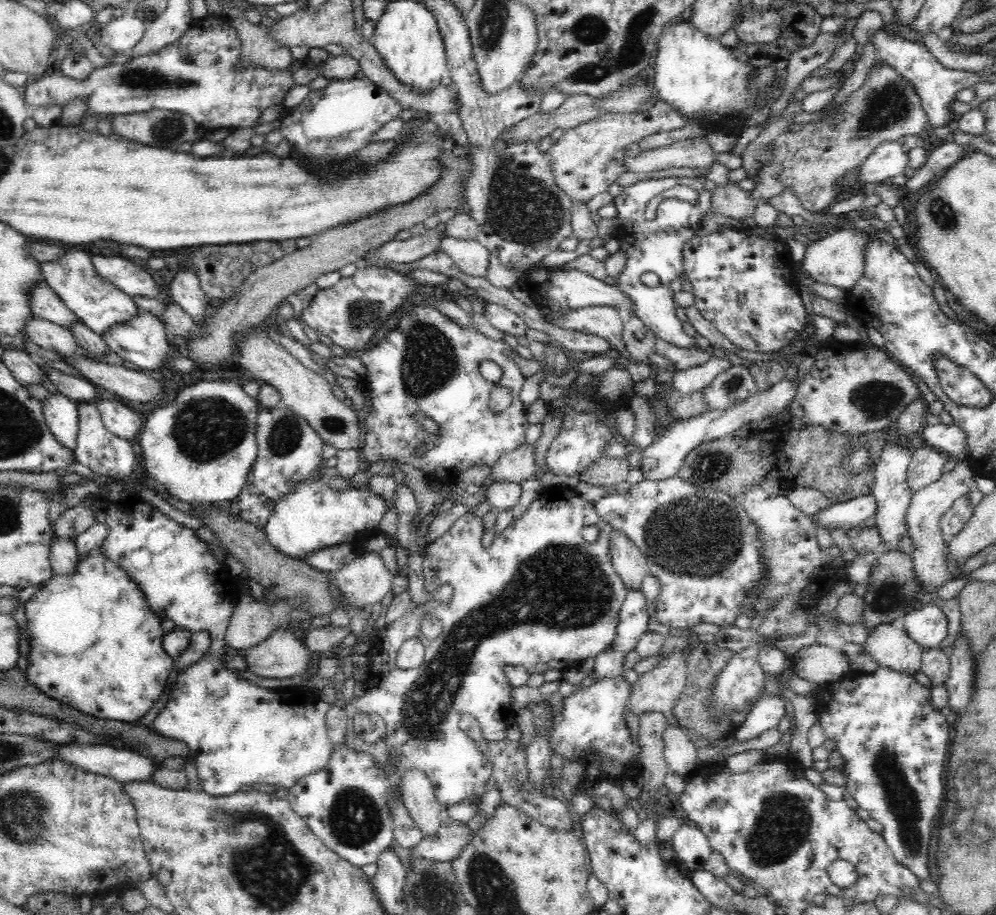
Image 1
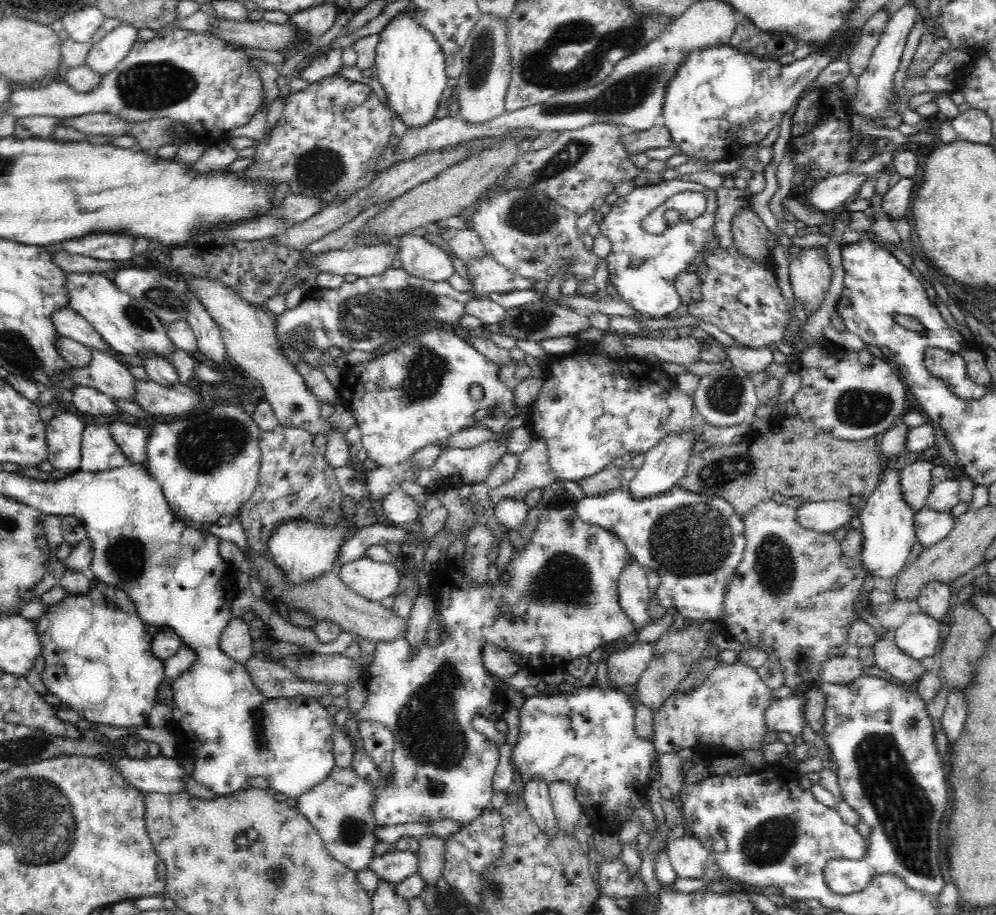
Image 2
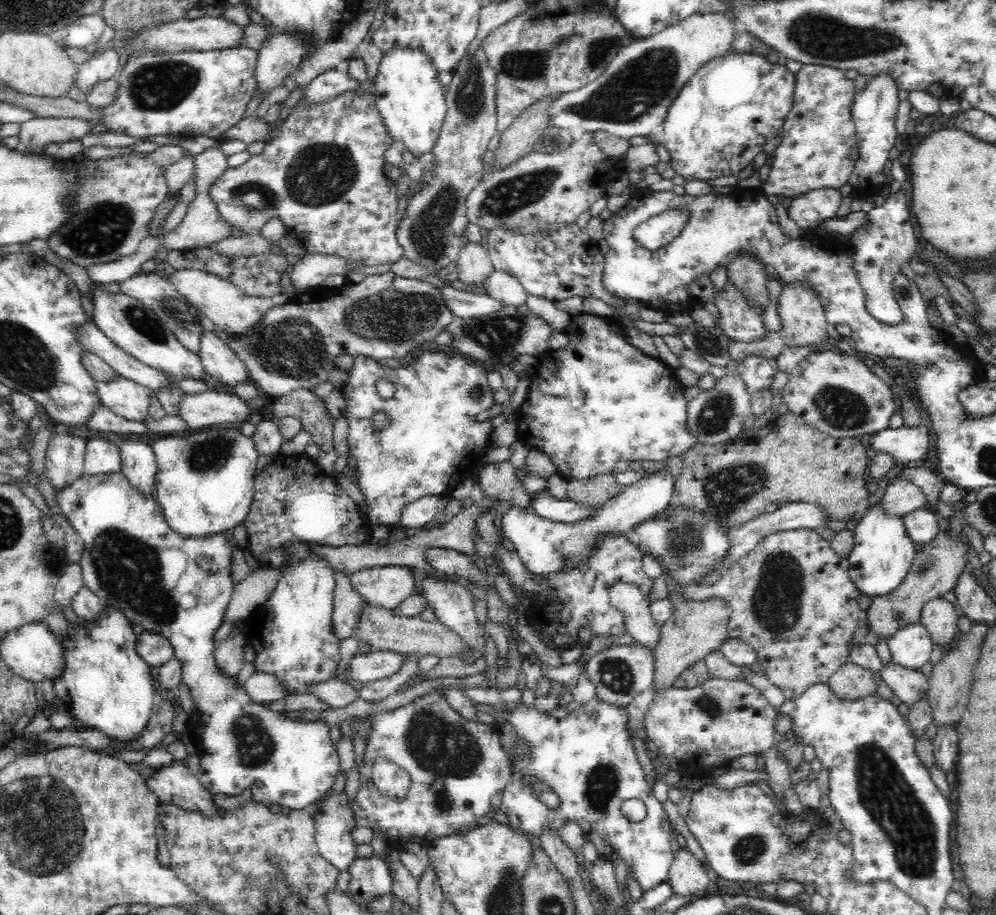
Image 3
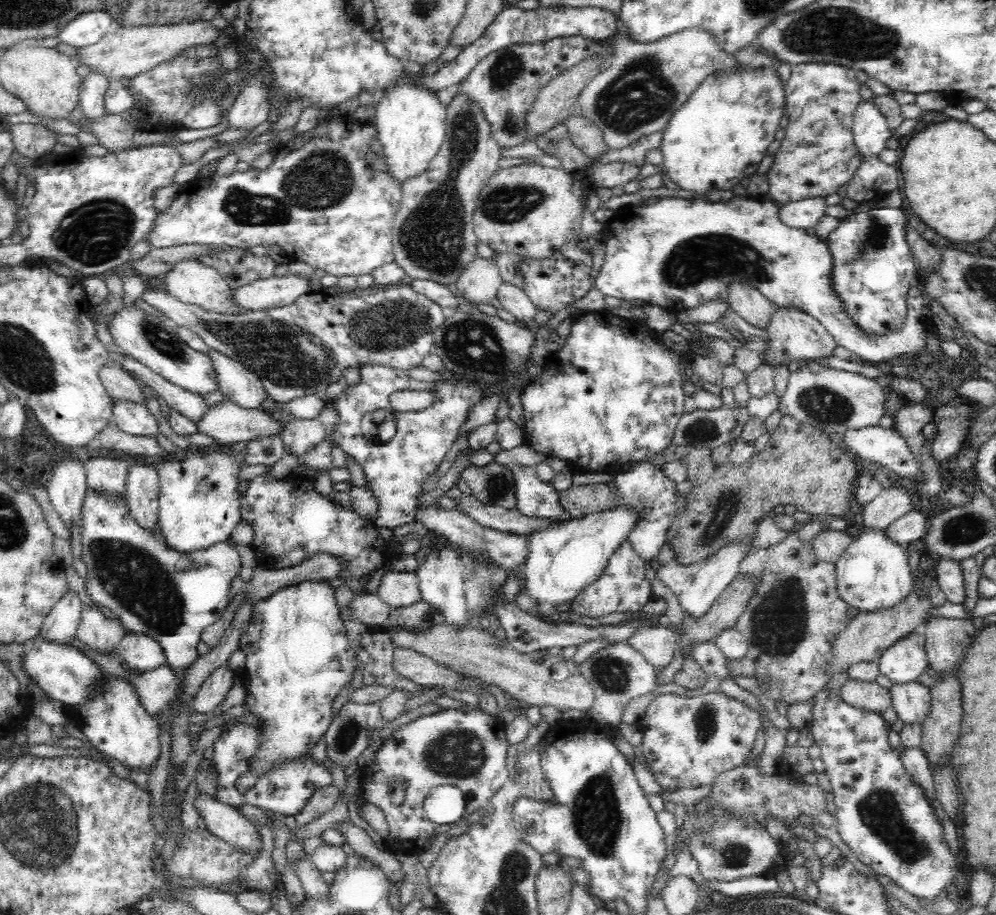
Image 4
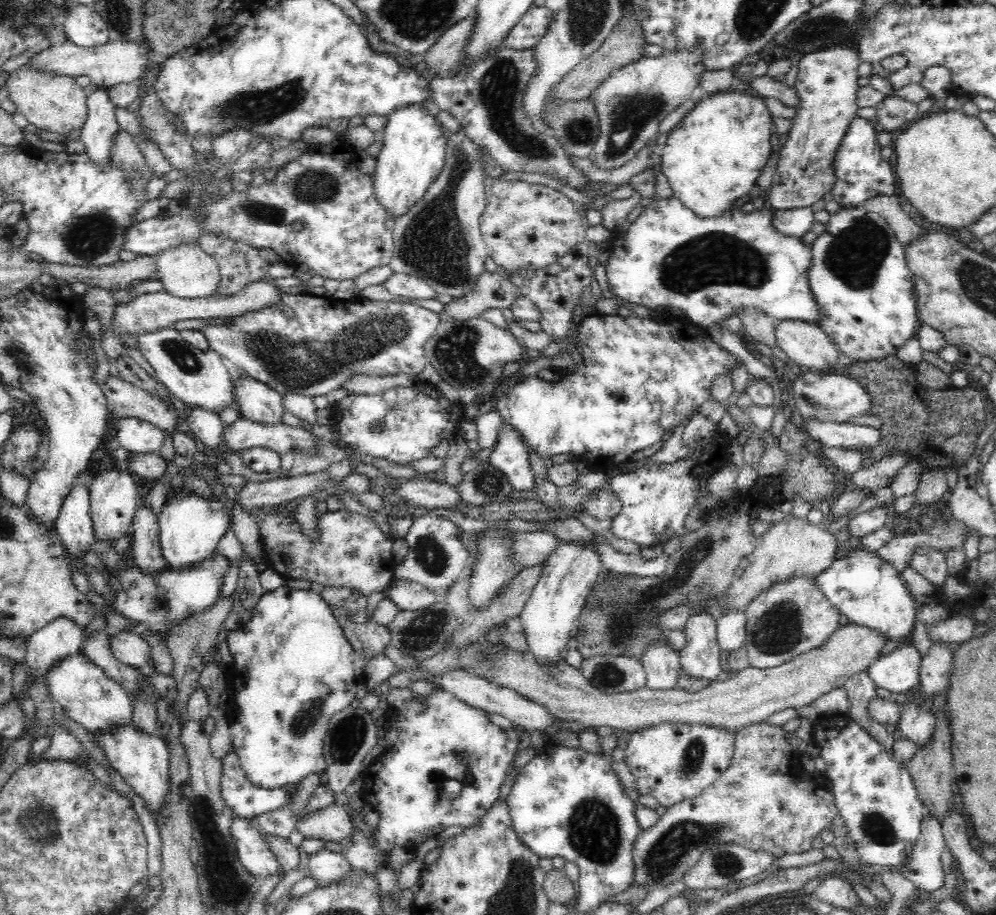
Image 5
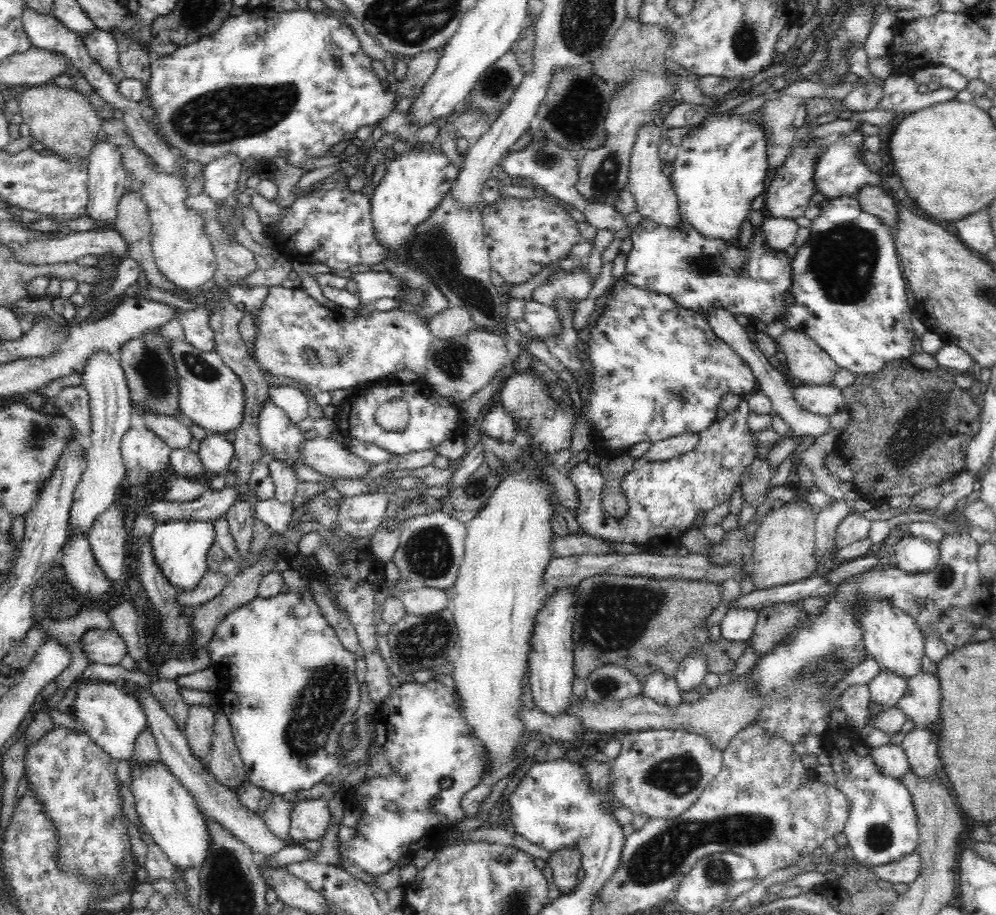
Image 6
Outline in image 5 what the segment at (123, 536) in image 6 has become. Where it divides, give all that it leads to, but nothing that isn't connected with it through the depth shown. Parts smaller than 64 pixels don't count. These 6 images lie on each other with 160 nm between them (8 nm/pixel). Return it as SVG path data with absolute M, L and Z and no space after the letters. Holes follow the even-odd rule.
M125 468L115 472L97 472L91 471L89 474L89 492L90 492L90 519L92 519L93 533L96 539L106 539L106 543L113 544L114 540L119 539L125 532L131 530L133 516L139 504L139 496L136 486L132 480L131 474L125 474Z

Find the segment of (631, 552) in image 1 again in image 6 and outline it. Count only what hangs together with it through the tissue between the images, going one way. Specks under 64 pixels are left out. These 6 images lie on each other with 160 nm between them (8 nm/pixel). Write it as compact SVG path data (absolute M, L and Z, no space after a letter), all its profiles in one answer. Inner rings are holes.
M660 671L653 672L646 679L641 687L641 694L662 704L662 707L676 708L683 702L680 689L676 686L676 679Z

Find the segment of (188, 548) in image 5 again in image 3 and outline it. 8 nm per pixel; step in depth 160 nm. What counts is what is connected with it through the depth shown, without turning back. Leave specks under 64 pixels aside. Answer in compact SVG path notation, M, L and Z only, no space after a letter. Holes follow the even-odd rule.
M217 426L184 438L168 436L156 440L152 447L157 462L154 497L174 532L186 539L202 539L220 533L228 536L235 526L243 524L254 496L255 472L250 470L255 470L258 458L258 451L250 438L242 436L232 426Z

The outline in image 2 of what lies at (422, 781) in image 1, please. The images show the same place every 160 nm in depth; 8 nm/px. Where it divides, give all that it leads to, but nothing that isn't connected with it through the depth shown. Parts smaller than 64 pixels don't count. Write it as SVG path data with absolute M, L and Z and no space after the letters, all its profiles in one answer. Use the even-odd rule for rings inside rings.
M424 838L420 840L420 854L416 874L420 874L425 888L436 888L440 882L445 864L445 840L442 838Z

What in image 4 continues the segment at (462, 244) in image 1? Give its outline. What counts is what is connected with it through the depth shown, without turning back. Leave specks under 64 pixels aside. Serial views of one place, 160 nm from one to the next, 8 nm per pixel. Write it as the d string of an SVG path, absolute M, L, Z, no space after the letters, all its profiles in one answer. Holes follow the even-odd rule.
M502 283L500 285L497 300L506 312L516 317L517 322L532 325L537 310L530 297L520 288Z

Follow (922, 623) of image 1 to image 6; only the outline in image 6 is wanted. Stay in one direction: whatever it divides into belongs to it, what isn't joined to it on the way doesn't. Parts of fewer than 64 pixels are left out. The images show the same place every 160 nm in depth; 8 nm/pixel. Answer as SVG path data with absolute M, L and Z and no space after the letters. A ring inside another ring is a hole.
M882 669L868 684L870 701L886 709L894 708L906 690L906 684L906 679Z

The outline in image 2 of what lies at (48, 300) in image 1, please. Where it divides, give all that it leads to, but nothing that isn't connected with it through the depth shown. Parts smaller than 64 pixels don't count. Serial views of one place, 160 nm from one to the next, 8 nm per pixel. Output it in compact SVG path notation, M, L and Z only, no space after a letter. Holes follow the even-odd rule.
M61 308L52 313L52 322L58 330L60 337L74 340L90 350L98 350L110 356L113 360L120 362L127 369L130 367L128 363L122 360L120 353L108 347L108 344L102 341L102 337L98 335L98 330L82 315L77 313L74 309Z

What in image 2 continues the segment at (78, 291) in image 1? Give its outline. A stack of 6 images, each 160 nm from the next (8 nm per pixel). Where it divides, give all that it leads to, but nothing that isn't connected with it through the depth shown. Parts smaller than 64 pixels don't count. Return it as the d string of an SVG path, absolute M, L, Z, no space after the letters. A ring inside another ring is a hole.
M98 272L69 273L65 282L69 305L98 330L102 341L112 350L126 356L141 358L162 358L172 361L172 354L178 349L161 320L137 298L122 292L110 276Z

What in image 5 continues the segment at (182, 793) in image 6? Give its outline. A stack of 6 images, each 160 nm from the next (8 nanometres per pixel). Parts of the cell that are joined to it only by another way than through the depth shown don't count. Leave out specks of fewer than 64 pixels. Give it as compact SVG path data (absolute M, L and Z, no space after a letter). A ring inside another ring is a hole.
M126 724L125 727L114 728L113 731L101 735L96 734L96 738L99 744L103 745L110 764L119 772L124 782L132 788L132 792L134 791L136 796L143 799L158 826L161 808L169 793L169 750L164 740L158 737L158 734L146 735L138 731L134 724Z

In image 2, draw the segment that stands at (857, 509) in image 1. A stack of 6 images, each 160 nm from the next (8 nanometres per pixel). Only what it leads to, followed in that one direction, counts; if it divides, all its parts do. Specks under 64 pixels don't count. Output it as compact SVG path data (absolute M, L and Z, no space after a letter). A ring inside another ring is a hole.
M818 501L796 506L798 524L821 533L833 533L854 516L854 509L842 501Z

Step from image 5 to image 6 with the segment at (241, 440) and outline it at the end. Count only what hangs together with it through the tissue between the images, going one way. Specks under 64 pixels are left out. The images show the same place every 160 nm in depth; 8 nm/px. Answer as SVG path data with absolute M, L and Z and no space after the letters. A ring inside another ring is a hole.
M316 437L302 444L303 460L321 475L340 480L368 480L374 464L346 451L335 438Z

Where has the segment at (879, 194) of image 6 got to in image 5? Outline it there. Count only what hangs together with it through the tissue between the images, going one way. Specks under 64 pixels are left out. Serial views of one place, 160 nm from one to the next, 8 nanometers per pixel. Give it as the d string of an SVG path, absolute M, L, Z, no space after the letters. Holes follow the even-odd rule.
M895 195L872 196L864 200L862 206L866 211L882 216L904 246L922 236L923 228L900 207L900 201Z

